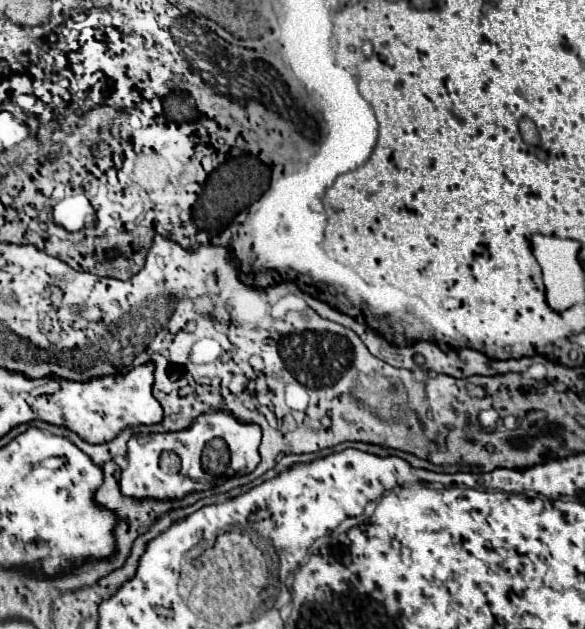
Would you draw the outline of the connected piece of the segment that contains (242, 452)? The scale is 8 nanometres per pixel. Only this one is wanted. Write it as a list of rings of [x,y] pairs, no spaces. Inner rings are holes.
[[[211,411],[201,413],[187,429],[175,433],[141,433],[133,435],[127,443],[127,469],[121,471],[121,493],[131,497],[153,497],[153,499],[177,499],[191,491],[203,491],[213,485],[213,475],[201,467],[201,451],[203,445],[213,439],[223,437],[231,453],[230,463],[226,470],[226,477],[238,474],[248,474],[259,463],[259,441],[261,441],[261,427],[257,423],[243,423],[231,411]],[[171,451],[177,453],[181,459],[181,469],[177,473],[167,473],[161,469],[161,453]]]

